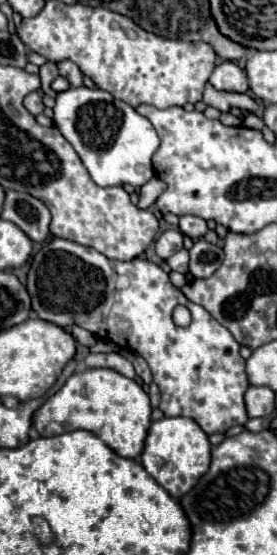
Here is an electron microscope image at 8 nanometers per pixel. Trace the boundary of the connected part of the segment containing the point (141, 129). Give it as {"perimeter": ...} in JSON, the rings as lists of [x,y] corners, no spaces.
{"perimeter":[[[85,85],[57,93],[55,101],[55,127],[73,145],[97,185],[141,187],[155,177],[151,157],[159,149],[159,137],[149,119],[139,115],[131,105],[117,101],[107,91],[87,89]]]}

